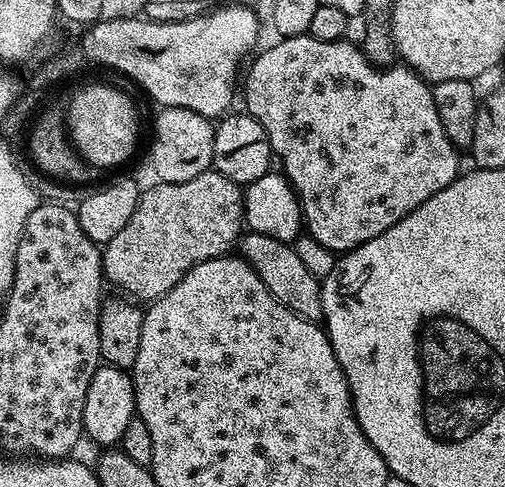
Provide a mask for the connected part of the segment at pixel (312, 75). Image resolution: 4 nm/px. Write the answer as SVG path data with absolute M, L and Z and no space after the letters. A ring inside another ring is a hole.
M307 33L279 38L276 42L278 43L272 44L267 51L259 50L253 56L255 59L254 64L250 67L250 72L247 75L245 72L246 107L244 107L244 111L256 121L260 121L270 142L273 158L277 162L278 159L282 162L281 170L290 180L291 187L294 188L298 200L302 203L305 230L320 245L324 245L325 249L335 253L345 253L364 245L364 241L372 241L372 237L380 237L380 233L384 233L384 229L392 229L392 225L396 225L396 221L408 217L408 213L412 213L417 207L424 205L424 201L428 201L428 197L440 193L440 189L452 185L452 181L458 178L460 174L459 148L455 147L453 141L448 137L448 133L444 133L444 125L440 125L440 113L436 113L436 101L431 84L415 73L413 69L405 65L376 67L366 58L357 42L350 43L351 41L346 39L316 41L316 37Z

